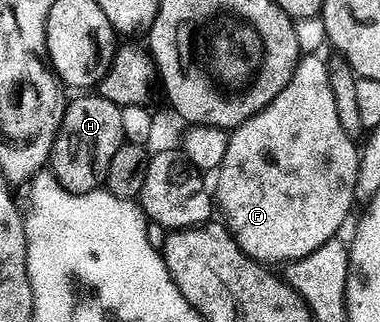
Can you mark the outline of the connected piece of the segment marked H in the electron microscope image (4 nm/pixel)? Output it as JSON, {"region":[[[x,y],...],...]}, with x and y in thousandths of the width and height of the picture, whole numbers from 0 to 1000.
{"region":[[[203,292],[179,314],[129,509],[145,556],[179,596],[253,596],[274,575],[292,491],[332,444],[318,332],[263,292]]]}

